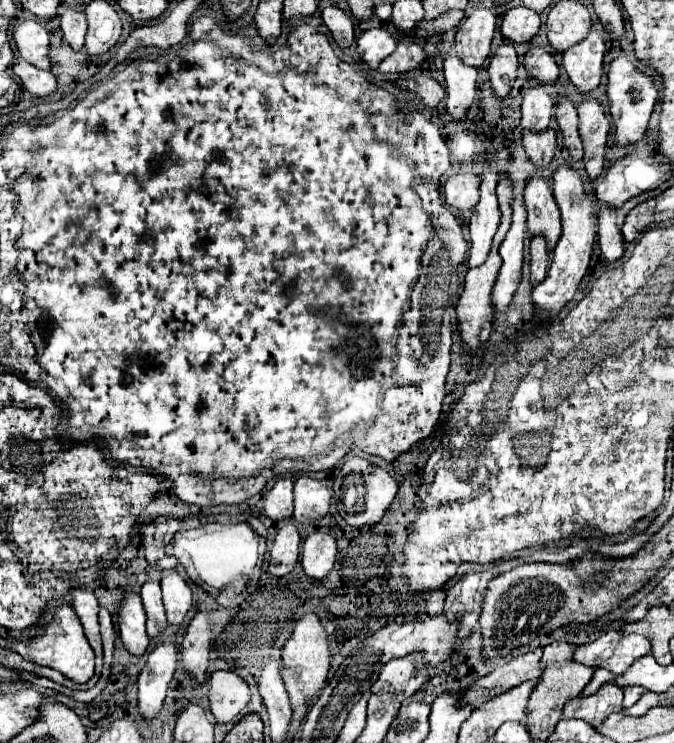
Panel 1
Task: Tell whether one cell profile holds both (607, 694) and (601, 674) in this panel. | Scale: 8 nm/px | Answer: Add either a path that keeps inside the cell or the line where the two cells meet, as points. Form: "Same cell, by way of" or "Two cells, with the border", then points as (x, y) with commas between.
Two cells, with the border (580, 696), (589, 697), (590, 695), (595, 695), (598, 692), (598, 689), (600, 689), (600, 687), (604, 685), (604, 683), (610, 682)

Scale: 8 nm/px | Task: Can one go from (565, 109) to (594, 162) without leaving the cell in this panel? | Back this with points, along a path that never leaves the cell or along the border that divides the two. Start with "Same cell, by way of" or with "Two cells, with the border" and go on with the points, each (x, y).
Two cells, with the border (577, 107), (577, 114), (579, 119), (578, 133), (580, 134), (580, 139), (582, 140), (583, 145), (582, 160)

